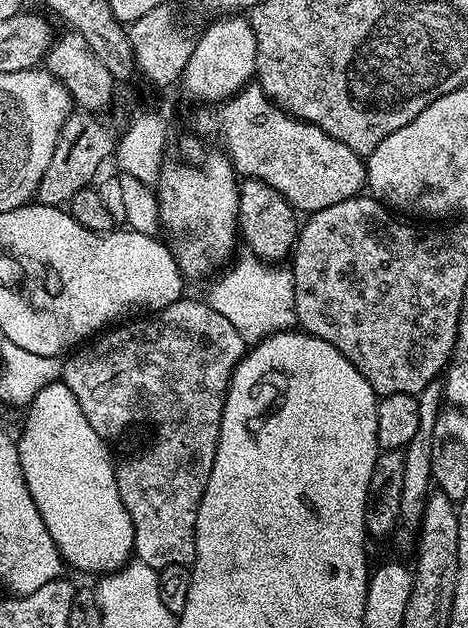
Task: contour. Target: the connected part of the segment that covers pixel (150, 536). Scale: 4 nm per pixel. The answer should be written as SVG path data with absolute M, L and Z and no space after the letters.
M182 297L162 311L138 319L141 319L138 323L114 326L78 346L64 360L61 379L67 389L75 393L75 401L79 401L83 417L91 421L91 429L106 441L113 441L132 423L149 422L153 426L153 444L142 455L117 467L119 497L133 526L133 555L158 569L167 565L189 565L197 556L197 510L215 461L225 394L247 344L239 329L235 329L223 313L215 313L215 309L202 300L200 303L197 299Z

